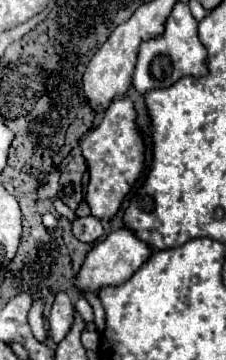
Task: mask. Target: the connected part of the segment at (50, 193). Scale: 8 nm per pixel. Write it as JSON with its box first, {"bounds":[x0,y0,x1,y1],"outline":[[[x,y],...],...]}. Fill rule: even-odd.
{"bounds":[38,166,60,199],"outline":[[[53,166],[49,173],[49,180],[47,181],[47,184],[38,189],[38,199],[50,198],[57,195],[57,192],[59,191],[60,175],[58,167]]]}

